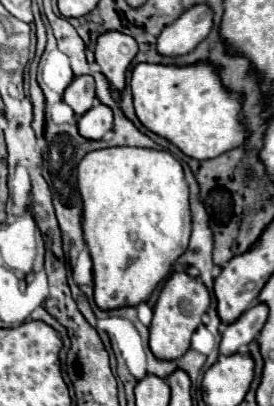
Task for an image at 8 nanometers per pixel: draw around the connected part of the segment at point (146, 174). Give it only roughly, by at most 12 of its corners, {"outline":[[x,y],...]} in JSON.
{"outline":[[170,151],[78,165],[102,309],[148,301],[192,233]]}

